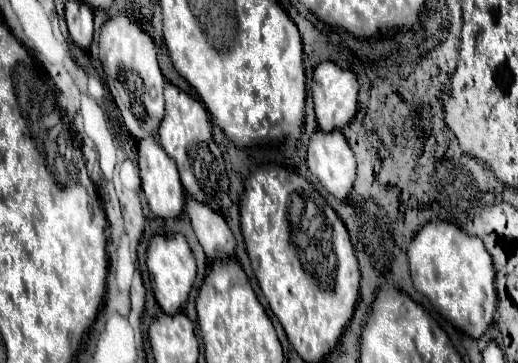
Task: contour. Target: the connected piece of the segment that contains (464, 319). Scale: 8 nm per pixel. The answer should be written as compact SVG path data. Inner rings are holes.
M429 222L413 238L409 246L411 278L433 308L453 326L461 328L471 338L481 338L495 314L495 268L483 242L459 230L449 222Z

